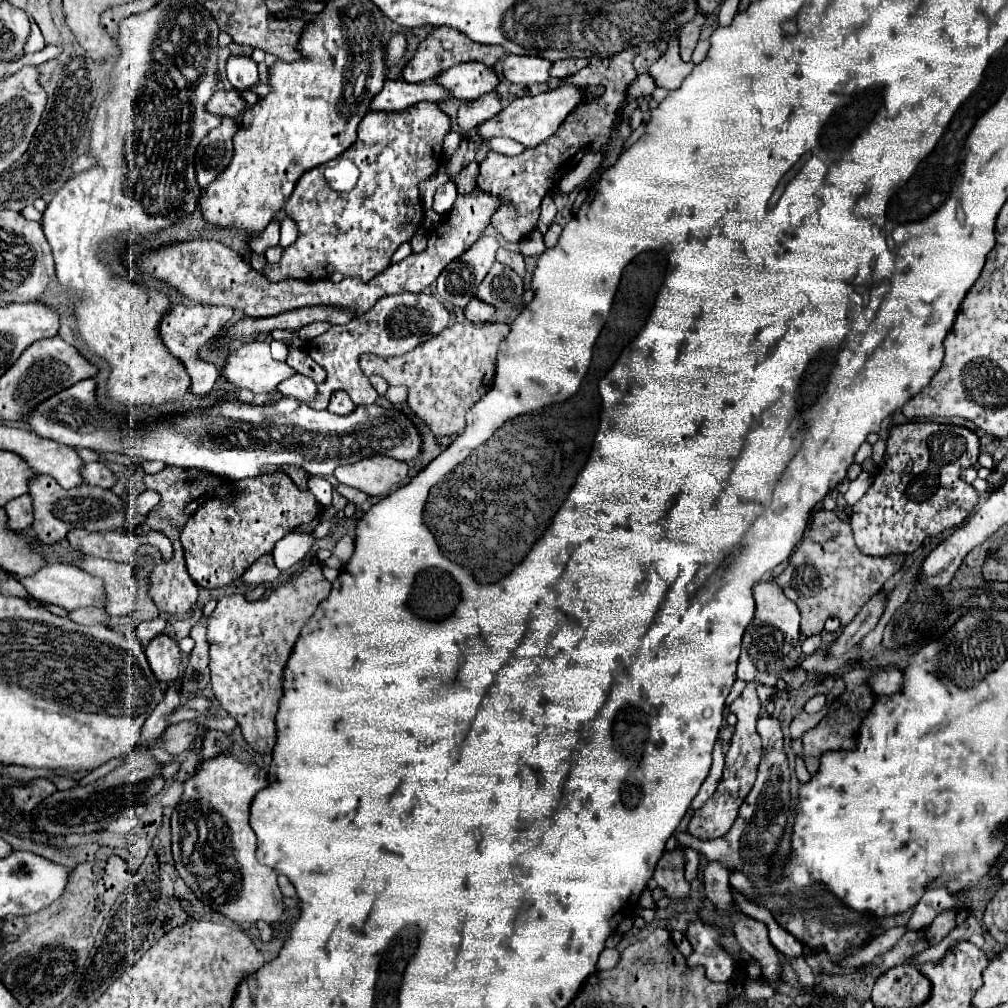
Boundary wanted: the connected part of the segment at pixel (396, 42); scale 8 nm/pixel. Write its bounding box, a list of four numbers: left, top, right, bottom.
[387,33,405,67]

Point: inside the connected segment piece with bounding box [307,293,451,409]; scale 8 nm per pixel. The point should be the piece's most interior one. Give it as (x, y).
(398, 323)

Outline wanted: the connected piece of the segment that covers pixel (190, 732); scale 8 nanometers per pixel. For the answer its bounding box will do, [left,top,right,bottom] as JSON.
[159,721,199,755]

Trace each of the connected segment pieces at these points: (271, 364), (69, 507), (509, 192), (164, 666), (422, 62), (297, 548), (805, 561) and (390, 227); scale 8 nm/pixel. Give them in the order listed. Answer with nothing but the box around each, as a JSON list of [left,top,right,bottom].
[[221,341,297,395],[29,475,127,545],[477,49,641,243],[145,635,181,683],[403,27,505,83],[273,531,315,569],[775,509,903,635],[263,101,451,283]]

